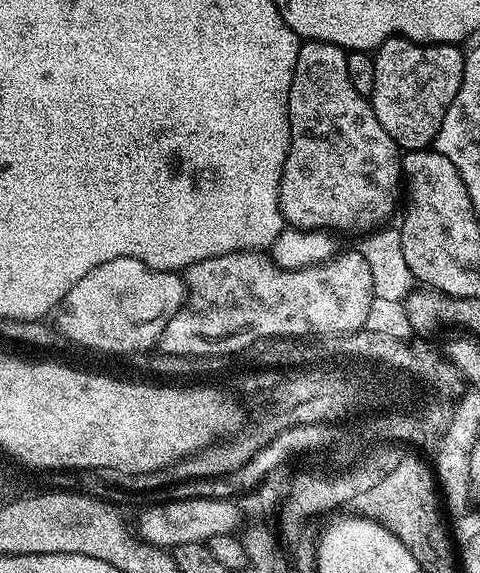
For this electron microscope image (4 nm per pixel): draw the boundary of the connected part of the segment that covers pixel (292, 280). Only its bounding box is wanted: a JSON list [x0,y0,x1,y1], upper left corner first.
[157,250,375,358]

